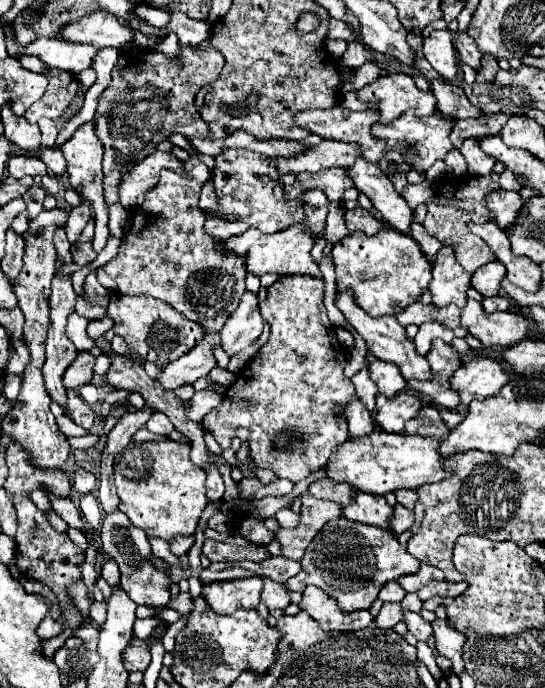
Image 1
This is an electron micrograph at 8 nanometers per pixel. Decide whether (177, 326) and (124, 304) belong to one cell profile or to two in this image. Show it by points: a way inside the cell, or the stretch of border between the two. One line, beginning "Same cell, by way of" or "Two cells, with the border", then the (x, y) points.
Same cell, by way of (162, 311)

